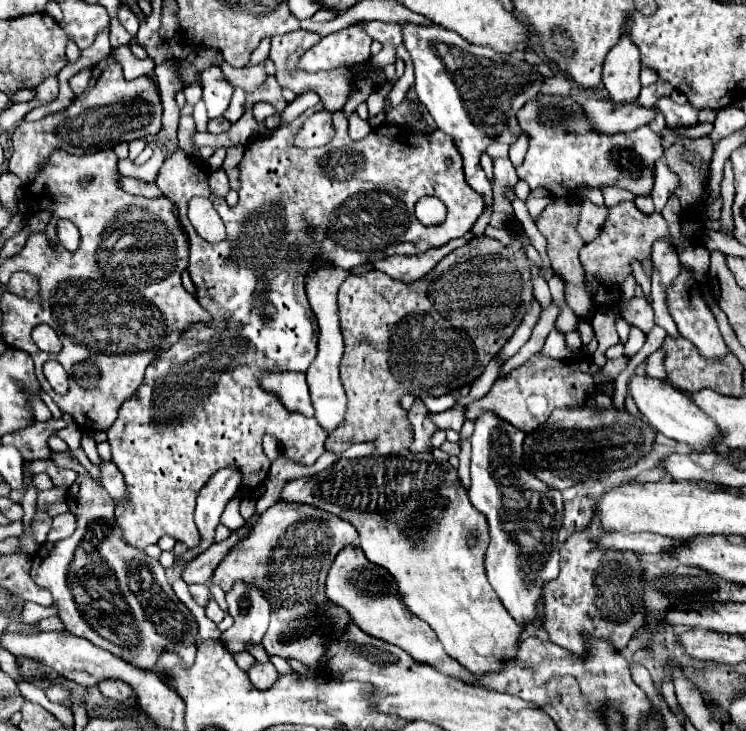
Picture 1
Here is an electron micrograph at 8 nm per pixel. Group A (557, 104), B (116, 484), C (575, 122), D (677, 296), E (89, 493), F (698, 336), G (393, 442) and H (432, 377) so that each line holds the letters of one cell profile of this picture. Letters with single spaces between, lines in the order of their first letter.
A C
B
D F
E
G H

